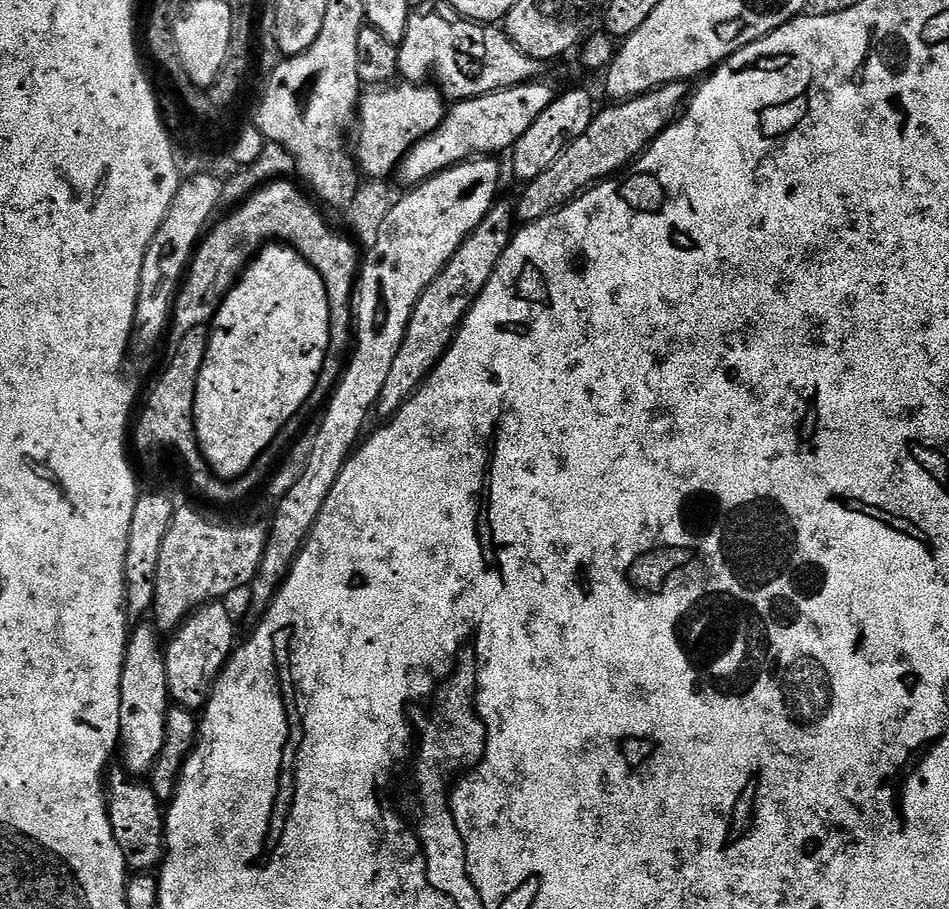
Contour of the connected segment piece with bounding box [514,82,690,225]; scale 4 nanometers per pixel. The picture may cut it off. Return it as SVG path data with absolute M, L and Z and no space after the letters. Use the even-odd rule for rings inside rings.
M687 83L663 84L661 88L655 88L641 96L609 103L609 108L601 107L593 116L590 126L586 126L586 134L569 142L566 150L558 154L557 160L545 172L538 174L538 178L529 180L523 185L524 193L521 194L520 201L515 201L514 204L514 215L517 221L521 225L533 224L535 220L541 220L551 212L557 212L559 208L575 200L581 192L591 188L593 184L598 184L601 180L607 180L623 172L636 157L641 156L647 150L652 141L658 139L664 129L671 126L672 121L685 107L689 96L690 88Z

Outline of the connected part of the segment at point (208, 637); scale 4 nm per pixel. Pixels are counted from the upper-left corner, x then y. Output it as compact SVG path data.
M224 602L204 604L171 633L169 640L172 641L167 641L164 661L168 694L173 705L200 710L208 703L220 671L238 644L236 624L226 605Z

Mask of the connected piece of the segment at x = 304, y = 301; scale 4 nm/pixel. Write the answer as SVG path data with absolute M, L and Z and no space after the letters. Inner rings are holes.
M269 243L267 246L261 247L260 251L249 260L248 267L241 272L236 285L226 294L226 298L220 304L220 308L210 325L210 331L207 333L204 364L198 374L197 392L194 398L193 414L200 452L205 463L221 480L236 480L245 472L250 471L253 462L264 452L269 451L276 435L282 431L283 427L299 417L300 407L311 398L312 391L316 388L316 375L324 368L324 359L328 356L328 343L332 340L332 324L334 324L334 318L330 314L326 286L322 282L318 270L314 270L314 266L305 262L287 243Z

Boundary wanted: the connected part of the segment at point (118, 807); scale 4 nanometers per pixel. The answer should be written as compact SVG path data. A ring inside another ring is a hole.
M113 771L106 780L108 817L114 830L114 838L122 850L124 859L133 873L152 872L159 869L166 851L164 846L165 809L154 790L143 779L127 771ZM113 775L113 776L112 776Z

